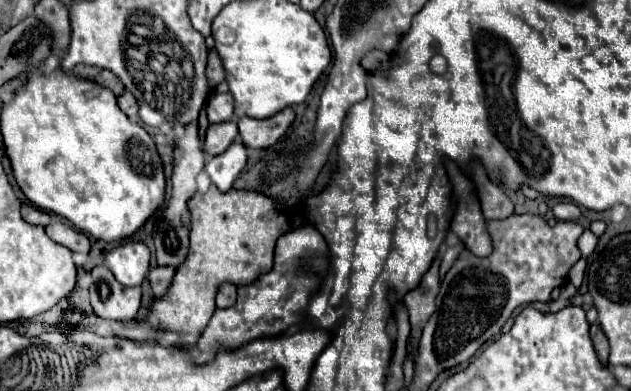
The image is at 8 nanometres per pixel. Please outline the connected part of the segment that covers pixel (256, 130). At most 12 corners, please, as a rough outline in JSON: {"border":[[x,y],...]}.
{"border":[[288,107],[262,121],[240,117],[236,125],[246,149],[266,149],[286,133]]}

